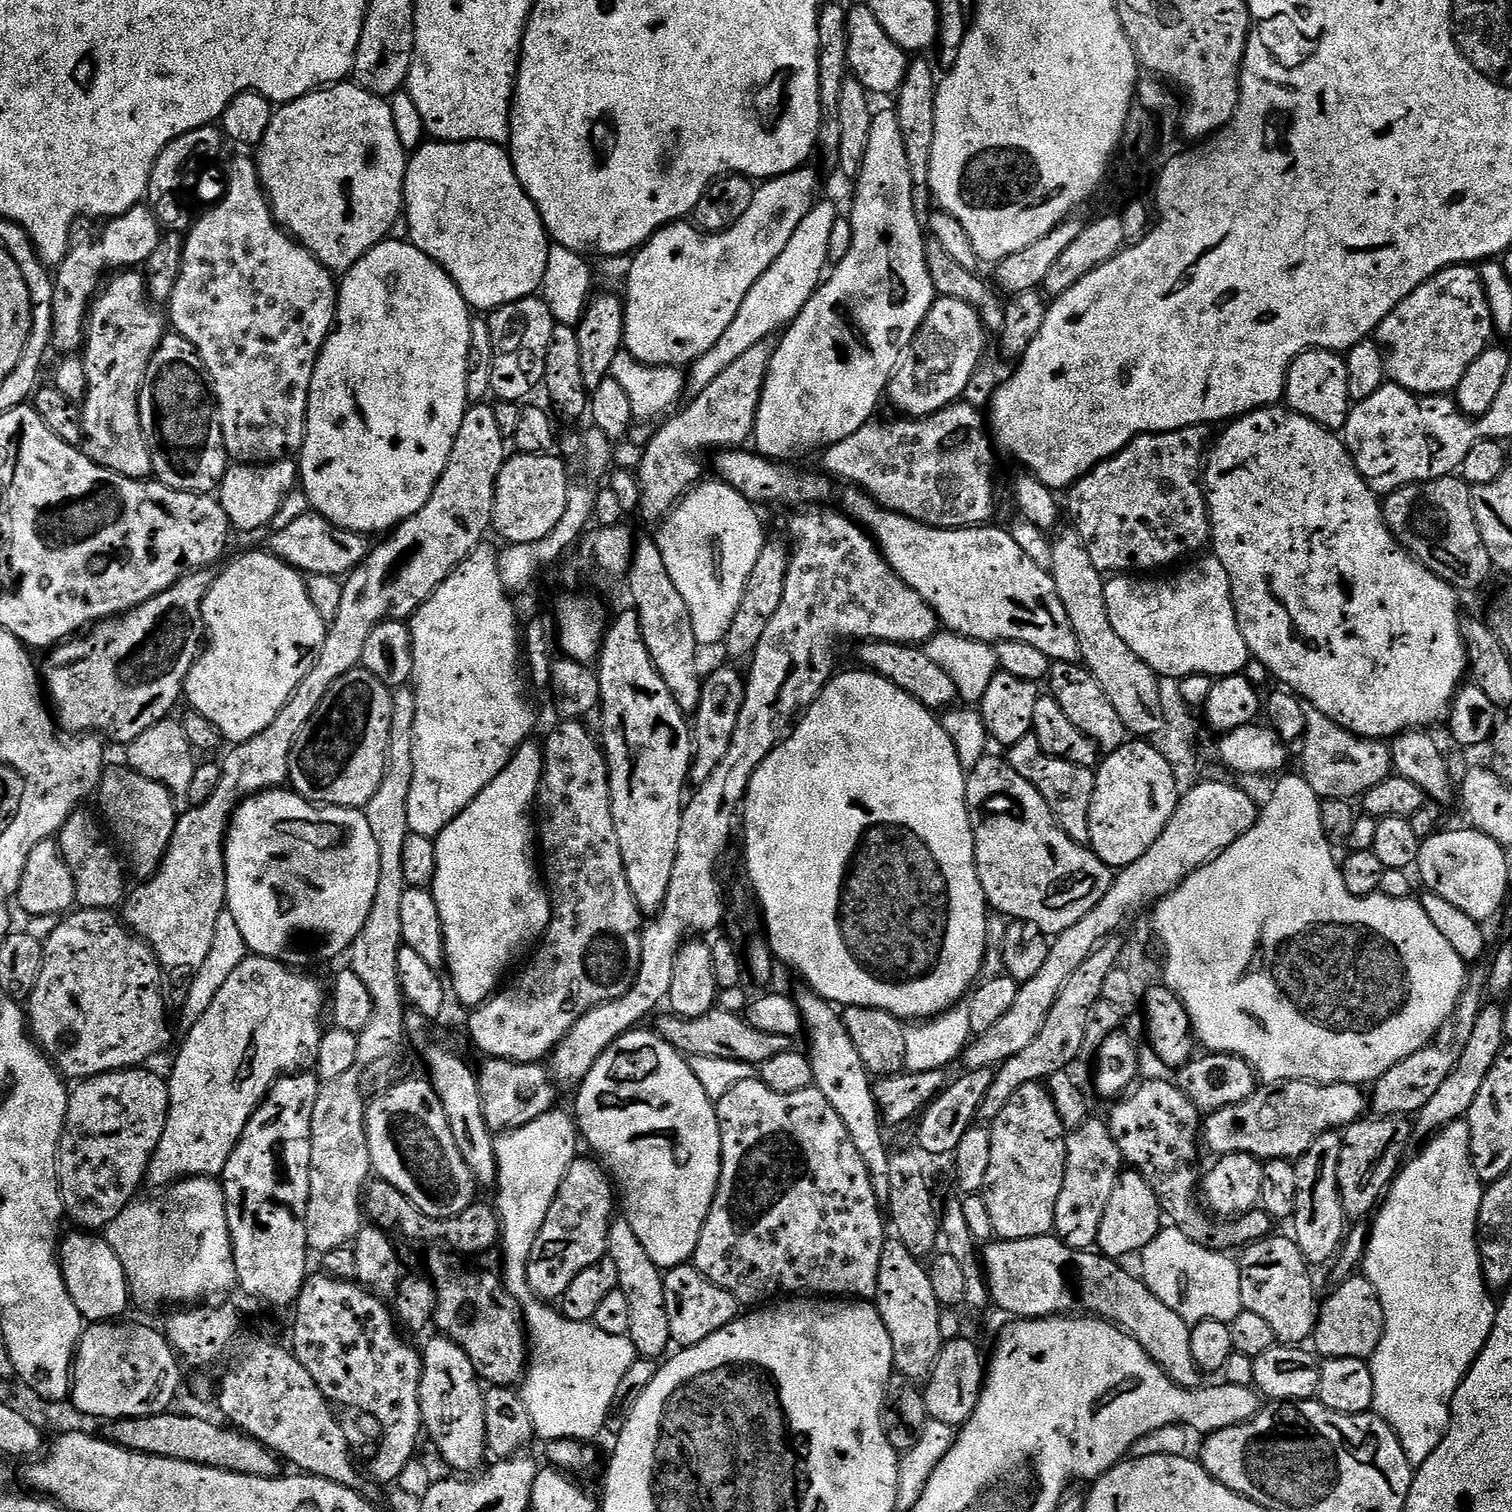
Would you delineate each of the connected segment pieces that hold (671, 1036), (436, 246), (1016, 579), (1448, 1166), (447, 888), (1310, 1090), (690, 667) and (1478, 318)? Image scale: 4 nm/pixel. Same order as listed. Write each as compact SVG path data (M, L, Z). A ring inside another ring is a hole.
M719 1006L712 1008L698 1018L682 1018L675 1014L667 1014L654 1024L655 1031L659 1032L670 1046L674 1046L685 1057L701 1056L702 1058L730 1058L734 1062L761 1065L774 1054L789 1051L789 1037L778 1034L762 1034L762 1030L754 1030L750 1022L739 1012L727 1012Z
M467 140L461 144L421 144L411 153L408 162L403 215L408 222L410 243L447 270L469 309L488 314L504 304L537 295L543 289L550 247L548 229L516 177L511 155L501 145L481 140Z
M841 487L839 507L843 509L847 515L851 516L861 528L865 529L869 536L876 541L876 547L880 549L882 555L886 558L886 562L898 574L898 578L902 578L902 582L906 582L906 586L910 586L910 590L915 590L934 610L937 621L947 631L956 632L960 636L964 636L967 640L982 640L985 642L999 642L1001 640L1013 640L1014 642L1026 642L1029 646L1035 646L1037 650L1042 650L1042 654L1046 654L1049 661L1059 662L1061 664L1075 664L1080 660L1080 647L1078 646L1078 638L1074 634L1074 626L1070 626L1070 618L1066 618L1066 609L1062 607L1062 598L1058 598L1058 590L1054 586L1054 578L1049 569L1038 566L1038 562L1034 562L1027 556L1025 552L1018 546L1018 542L1014 542L1011 531L1005 528L992 528L993 526L981 526L979 528L935 528L929 524L924 524L921 520L912 520L909 516L904 516L901 512L892 512L889 508L884 508L877 504L873 496L869 496L867 492L855 487Z
M1467 1119L1455 1120L1454 1123L1448 1124L1421 1148L1424 1149L1412 1161L1409 1159L1401 1167L1396 1179L1392 1181L1383 1197L1382 1203L1375 1213L1375 1216L1377 1215L1376 1225L1371 1225L1370 1228L1368 1246L1364 1250L1362 1261L1363 1275L1367 1276L1368 1281L1374 1286L1374 1290L1378 1290L1378 1298L1382 1302L1382 1310L1384 1311L1382 1342L1378 1344L1378 1350L1374 1350L1374 1354L1370 1358L1372 1373L1374 1374L1372 1412L1381 1416L1394 1430L1406 1458L1413 1466L1419 1466L1422 1462L1426 1462L1426 1458L1430 1458L1430 1454L1434 1454L1434 1450L1438 1450L1438 1442L1442 1442L1452 1417L1451 1406L1454 1394L1458 1390L1458 1386L1464 1381L1464 1375L1471 1370L1473 1362L1476 1361L1478 1354L1486 1346L1486 1342L1490 1338L1490 1330L1494 1330L1494 1318L1498 1307L1497 1301L1495 1299L1492 1301L1493 1293L1490 1291L1487 1282L1484 1281L1482 1266L1480 1265L1480 1245L1476 1223L1486 1188L1485 1185L1480 1183L1478 1174L1472 1165L1470 1130L1468 1129Z
M525 742L522 747L512 755L510 762L502 770L502 774L498 774L498 778L494 778L494 782L490 782L490 786L486 786L486 790L482 790L482 794L478 794L478 798L474 798L474 802L468 809L458 818L454 818L454 822L450 822L440 831L440 835L435 837L436 853L438 854L438 870L436 871L436 877L434 878L430 891L433 898L436 899L438 914L440 915L442 926L444 927L444 959L446 961L446 972L452 975L450 988L454 996L454 991L456 991L457 998L460 999L462 1003L468 1004L467 1006L483 1004L485 1000L491 998L492 993L501 987L502 981L509 975L508 967L510 967L524 951L527 953L529 949L543 937L544 932L548 928L550 918L552 917L552 902L548 895L545 881L542 879L541 869L537 864L538 832L534 827L534 805L536 795L540 789L540 779L544 773L544 749L539 743L532 743L533 742Z
M1313 1080L1261 1083L1250 1098L1211 1113L1202 1124L1202 1144L1217 1157L1250 1154L1257 1160L1300 1159L1318 1134L1343 1130L1366 1112L1366 1092L1355 1084L1315 1084Z
M651 535L635 537L627 584L628 592L632 595L631 607L638 614L642 642L646 642L646 650L654 666L662 682L666 682L666 690L674 694L674 702L678 702L685 714L695 713L700 697L702 671L696 665L698 645L694 638L694 622L690 622L690 610L686 610L686 602L682 594L678 594L678 586L674 586L670 579L666 562L662 562L662 550Z
M1457 264L1455 268L1444 268L1437 276L1431 276L1426 283L1418 286L1380 324L1378 343L1384 354L1387 379L1420 396L1442 396L1455 393L1458 382L1470 362L1478 358L1493 343L1494 329L1492 315L1486 298L1486 290L1480 281L1480 273L1475 267Z

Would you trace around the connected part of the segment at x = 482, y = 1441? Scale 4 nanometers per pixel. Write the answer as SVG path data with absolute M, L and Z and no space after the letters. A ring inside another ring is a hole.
M439 1339L422 1348L420 1404L423 1427L441 1458L456 1471L453 1473L475 1474L485 1467L484 1456L489 1455L485 1389L466 1350L459 1348L453 1340Z

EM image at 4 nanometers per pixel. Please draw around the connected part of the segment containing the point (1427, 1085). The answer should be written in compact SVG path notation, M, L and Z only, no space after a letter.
M1469 983L1460 996L1458 1006L1454 1010L1452 1019L1436 1034L1433 1043L1422 1050L1410 1054L1410 1058L1402 1058L1386 1074L1379 1076L1370 1088L1370 1108L1376 1116L1415 1117L1417 1112L1434 1098L1434 1093L1446 1078L1450 1078L1450 1070L1462 1058L1462 1050L1466 1050L1466 1041L1474 1031L1474 1022L1478 1022L1478 1014L1484 1009L1485 993L1476 984Z

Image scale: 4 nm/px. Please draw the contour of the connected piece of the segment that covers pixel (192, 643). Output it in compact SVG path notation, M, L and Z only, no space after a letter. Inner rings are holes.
M208 570L189 572L188 575L182 577L174 586L170 586L162 594L150 598L145 604L140 604L138 607L132 609L132 611L123 613L115 618L99 621L91 630L55 645L55 647L45 655L49 656L44 660L44 670L42 666L42 684L46 689L47 699L54 709L55 719L58 721L59 727L63 729L65 733L103 734L109 741L111 741L110 739L117 740L120 746L127 746L134 738L138 738L138 734L142 734L142 730L150 730L150 726L154 726L159 720L169 719L169 717L173 715L172 707L174 707L179 700L182 700L184 679L188 677L190 670L194 666L194 662L201 654L202 643L200 644L200 639L203 641L206 636L206 629L202 617L204 615L204 599L214 579L213 573L210 573L211 571Z

